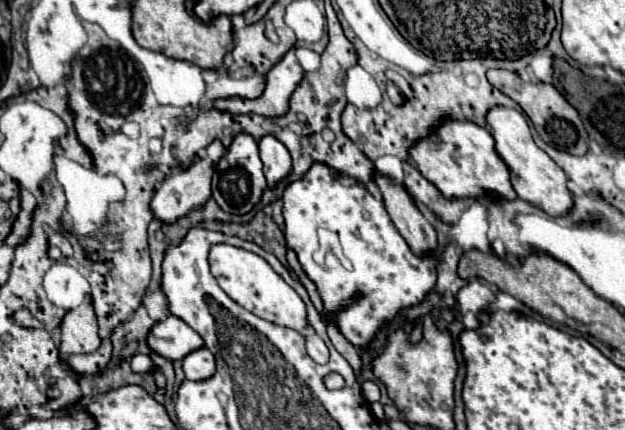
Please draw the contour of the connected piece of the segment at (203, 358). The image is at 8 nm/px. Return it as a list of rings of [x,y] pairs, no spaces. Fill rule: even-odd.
[[[204,346],[204,348],[190,352],[182,360],[182,368],[184,368],[188,380],[204,380],[204,378],[210,378],[214,374],[216,364],[214,364],[212,352]]]

